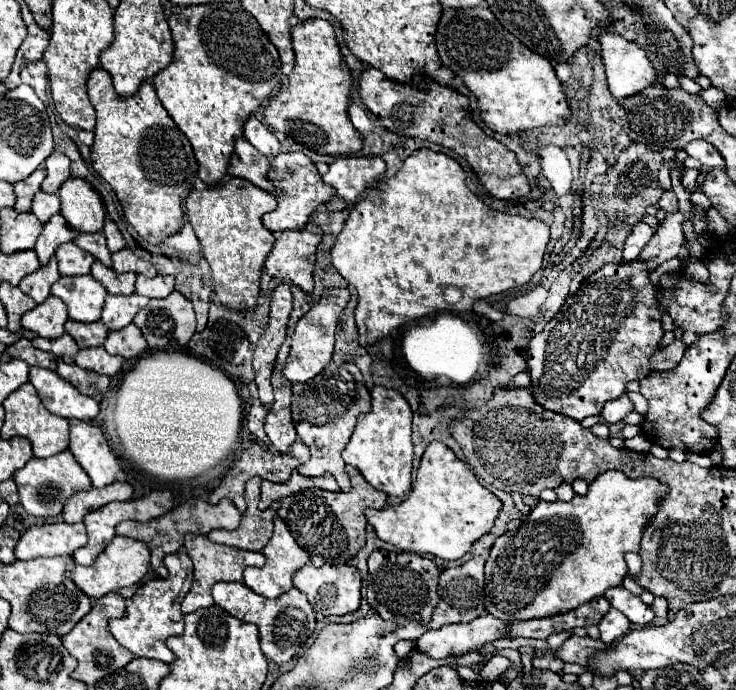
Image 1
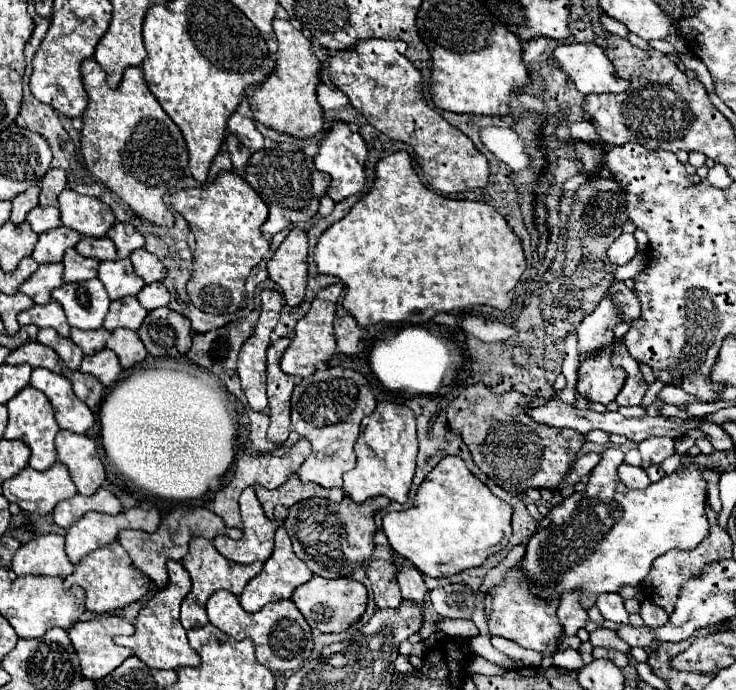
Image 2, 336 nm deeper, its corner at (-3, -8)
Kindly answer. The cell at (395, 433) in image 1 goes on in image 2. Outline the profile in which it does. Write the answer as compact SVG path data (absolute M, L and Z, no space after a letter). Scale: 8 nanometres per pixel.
M378 402L376 410L364 418L364 428L360 432L360 438L354 446L356 452L356 468L344 474L344 492L354 502L364 502L372 496L386 496L394 502L404 504L408 500L408 490L414 478L414 466L416 466L416 454L418 454L418 442L416 442L416 418L414 412L408 406L400 406L396 402Z

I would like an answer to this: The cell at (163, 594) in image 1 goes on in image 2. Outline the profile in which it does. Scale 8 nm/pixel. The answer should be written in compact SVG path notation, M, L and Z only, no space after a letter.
M168 560L168 586L160 590L156 596L150 598L150 602L140 610L136 622L134 622L134 636L116 636L113 638L116 644L132 648L134 656L138 656L146 666L158 668L158 670L176 670L180 666L200 666L200 656L194 652L188 644L187 631L180 624L180 604L186 598L186 594L192 588L190 574L180 562Z

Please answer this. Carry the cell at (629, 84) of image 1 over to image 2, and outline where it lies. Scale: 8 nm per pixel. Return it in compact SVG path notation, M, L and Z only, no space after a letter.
M562 44L552 54L562 70L574 80L582 94L602 94L602 92L624 92L630 82L622 80L614 72L614 64L606 58L598 44Z

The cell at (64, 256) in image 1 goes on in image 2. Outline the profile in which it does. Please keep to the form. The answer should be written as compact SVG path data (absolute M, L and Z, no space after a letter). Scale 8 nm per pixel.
M74 248L64 254L64 282L82 282L98 276L98 260L80 256Z

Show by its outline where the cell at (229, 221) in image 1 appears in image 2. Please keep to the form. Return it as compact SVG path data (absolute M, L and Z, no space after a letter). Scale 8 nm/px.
M220 172L218 178L202 188L186 188L172 194L172 208L180 212L196 236L194 268L188 280L192 304L210 314L230 314L240 310L244 300L244 282L252 268L270 250L260 226L266 222L268 208L262 198L236 172Z

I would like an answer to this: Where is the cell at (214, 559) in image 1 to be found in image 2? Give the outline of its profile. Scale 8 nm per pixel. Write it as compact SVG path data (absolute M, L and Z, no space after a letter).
M192 538L190 540L190 552L186 554L186 558L182 560L182 566L188 570L190 578L192 578L192 590L190 594L184 598L182 602L182 626L186 630L190 628L200 628L204 624L208 624L208 616L206 616L206 602L208 598L216 592L216 590L228 590L236 596L242 594L244 586L256 576L262 572L262 562L254 562L254 564L236 564L236 562L230 562L226 560L210 540L206 538Z

